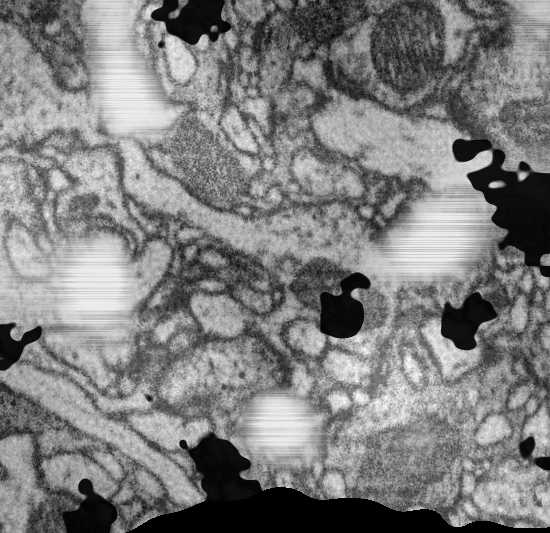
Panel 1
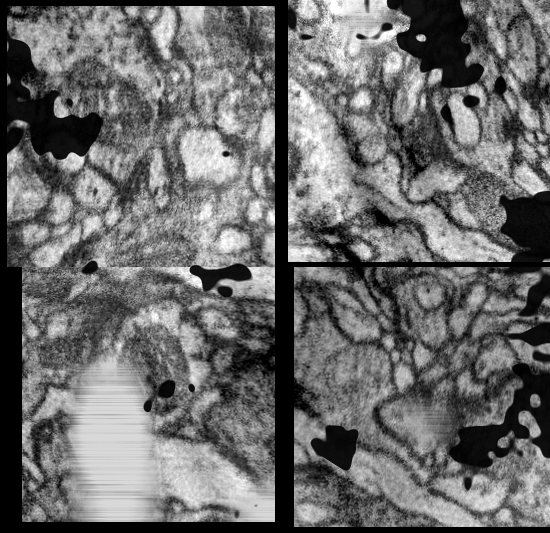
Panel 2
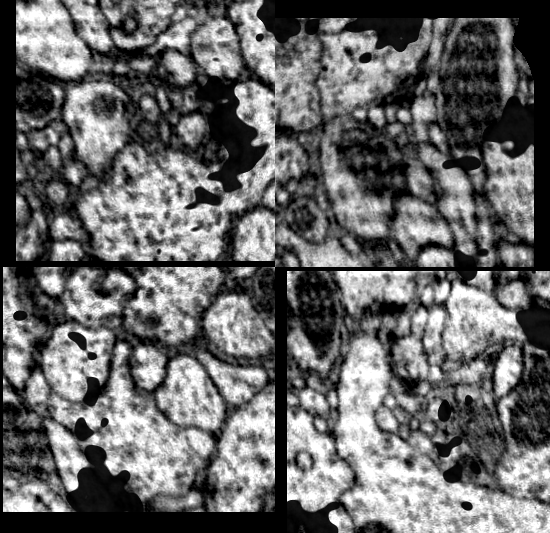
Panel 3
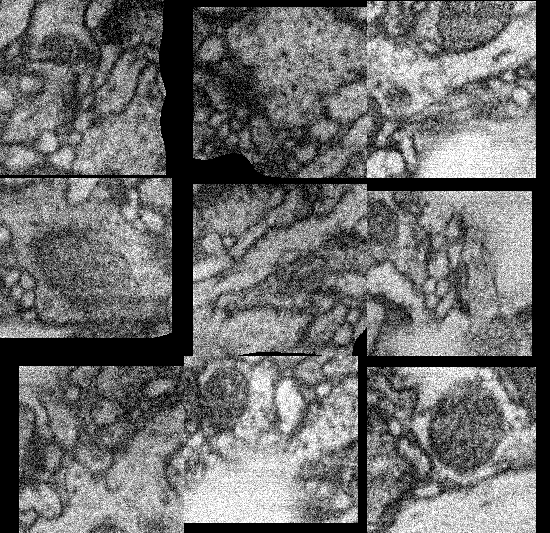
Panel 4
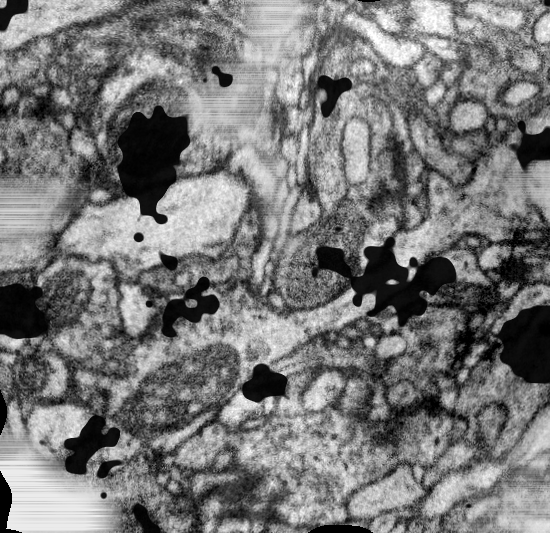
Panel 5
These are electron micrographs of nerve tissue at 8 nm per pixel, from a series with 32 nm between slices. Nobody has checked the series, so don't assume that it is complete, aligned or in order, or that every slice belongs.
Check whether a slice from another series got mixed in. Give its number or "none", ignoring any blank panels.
3

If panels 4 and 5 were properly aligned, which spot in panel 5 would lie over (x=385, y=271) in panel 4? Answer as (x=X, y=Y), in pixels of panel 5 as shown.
(x=247, y=153)

